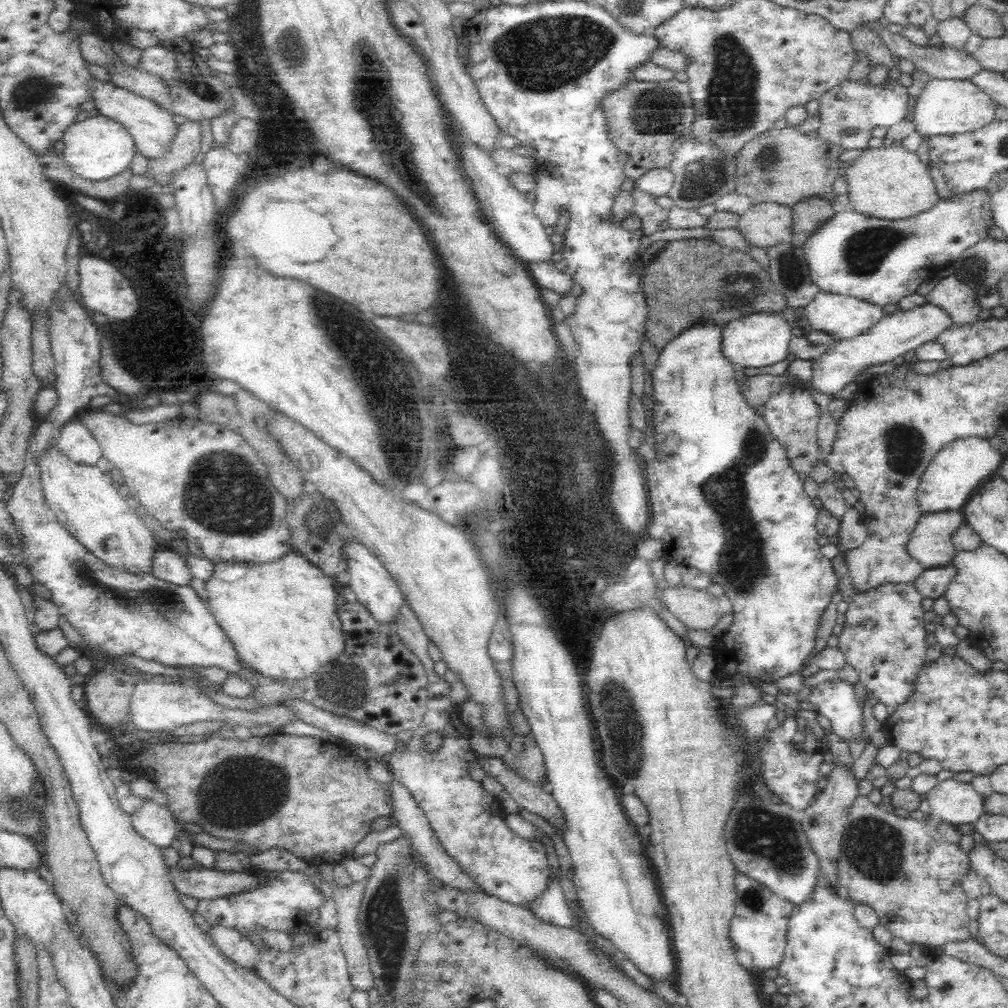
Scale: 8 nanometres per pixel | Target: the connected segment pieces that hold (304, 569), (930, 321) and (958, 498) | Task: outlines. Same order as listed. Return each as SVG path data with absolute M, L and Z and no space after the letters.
M290 548L278 558L266 562L238 562L235 560L215 562L213 563L212 574L204 581L204 590L206 590L206 596L208 596L207 602L211 613L224 629L226 636L234 643L236 651L242 657L243 662L262 674L264 678L302 678L304 675L314 672L318 666L330 662L331 658L343 651L345 645L343 628L335 607L336 592L332 586L332 578L312 561L309 561L304 553L294 548Z
M928 302L910 310L885 314L871 329L855 337L830 343L820 356L811 359L810 387L830 398L838 396L847 384L856 381L859 372L892 361L910 350L915 351L921 344L936 339L952 325L952 315L948 311Z
M968 437L950 442L930 460L920 475L915 494L920 513L961 510L980 483L996 473L997 466L1002 461L1003 454L992 447L988 439Z

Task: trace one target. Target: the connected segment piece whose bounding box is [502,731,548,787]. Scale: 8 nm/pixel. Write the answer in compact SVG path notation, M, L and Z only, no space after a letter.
M532 731L524 734L520 750L514 755L508 751L502 761L518 778L536 786L548 785L546 761Z

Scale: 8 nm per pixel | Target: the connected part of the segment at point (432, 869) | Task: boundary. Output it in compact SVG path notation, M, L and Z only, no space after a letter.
M394 776L389 780L388 786L391 790L393 800L390 818L396 826L400 826L403 830L402 833L405 834L405 838L411 842L412 848L421 855L423 861L426 863L428 872L445 885L452 886L457 890L476 890L478 886L476 886L475 882L462 873L462 870L458 867L458 863L446 852L446 849L444 849L442 843L436 837L436 833L432 830L432 825L430 825L426 813L424 813L424 810L420 808L418 802L414 799L412 791L400 779L396 779Z

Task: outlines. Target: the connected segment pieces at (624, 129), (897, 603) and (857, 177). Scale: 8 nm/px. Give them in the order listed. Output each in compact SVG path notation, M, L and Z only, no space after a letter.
M675 78L650 82L628 79L616 90L603 94L599 105L604 115L607 139L625 156L623 173L626 180L636 182L651 168L667 168L674 152L691 140L690 126L695 112L687 82Z
M839 552L831 559L832 570L837 578L837 588L842 600L848 604L848 610L844 614L843 629L838 636L838 646L846 658L846 665L853 667L859 674L859 681L867 688L867 691L876 696L882 704L896 706L911 693L912 681L916 672L927 662L927 645L924 637L926 629L924 625L925 611L922 606L923 596L917 591L913 583L884 584L876 586L874 590L857 593L849 581L849 570L846 562L846 553Z
M902 143L867 149L844 168L848 184L849 209L870 217L902 220L930 210L941 198L928 168L917 153L906 150Z

